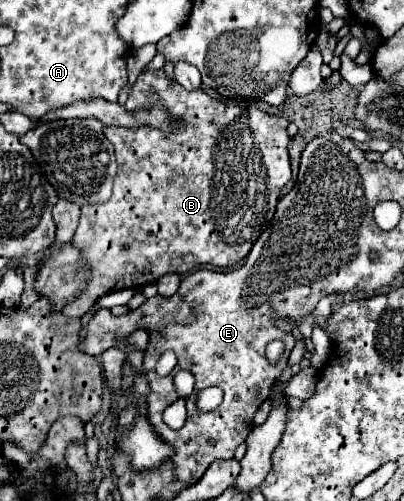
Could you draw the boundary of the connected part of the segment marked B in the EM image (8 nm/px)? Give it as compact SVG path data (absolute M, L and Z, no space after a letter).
M143 70L137 78L137 82L131 88L131 94L125 102L125 108L131 112L139 112L139 110L151 110L151 108L165 108L165 112L169 114L171 122L175 122L173 130L161 130L161 128L153 128L153 126L139 126L139 128L121 128L121 126L105 126L105 136L109 138L109 142L115 148L117 154L117 164L119 164L119 174L117 180L113 184L113 196L111 200L103 206L83 206L81 208L81 220L79 226L75 230L75 236L71 240L71 246L75 246L81 252L81 260L83 264L89 268L91 278L87 280L87 288L69 304L65 304L61 308L63 316L71 316L71 318L81 318L93 304L97 298L101 298L107 292L113 290L123 290L123 288L139 288L151 282L157 282L161 276L177 272L177 274L187 274L197 266L203 264L211 264L217 268L229 268L233 264L237 264L241 258L245 258L251 250L251 246L255 244L255 240L259 238L259 234L267 228L267 224L271 222L273 214L275 214L275 206L279 202L281 196L281 188L291 180L291 166L289 166L289 156L287 156L287 118L281 116L271 116L259 108L241 108L241 106L227 106L215 98L211 98L205 90L185 90L181 84L177 84L175 80L171 80L163 70Z

